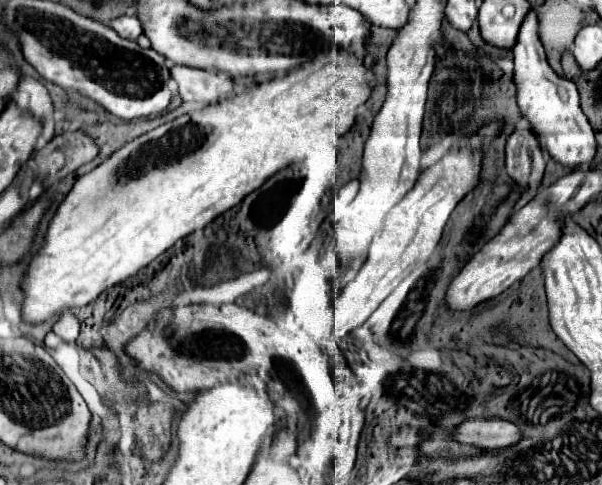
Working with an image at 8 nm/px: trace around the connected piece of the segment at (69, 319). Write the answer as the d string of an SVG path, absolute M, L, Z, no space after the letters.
M63 313L55 325L53 325L53 331L65 339L65 341L75 341L77 335L79 335L79 319L73 315L73 313Z

